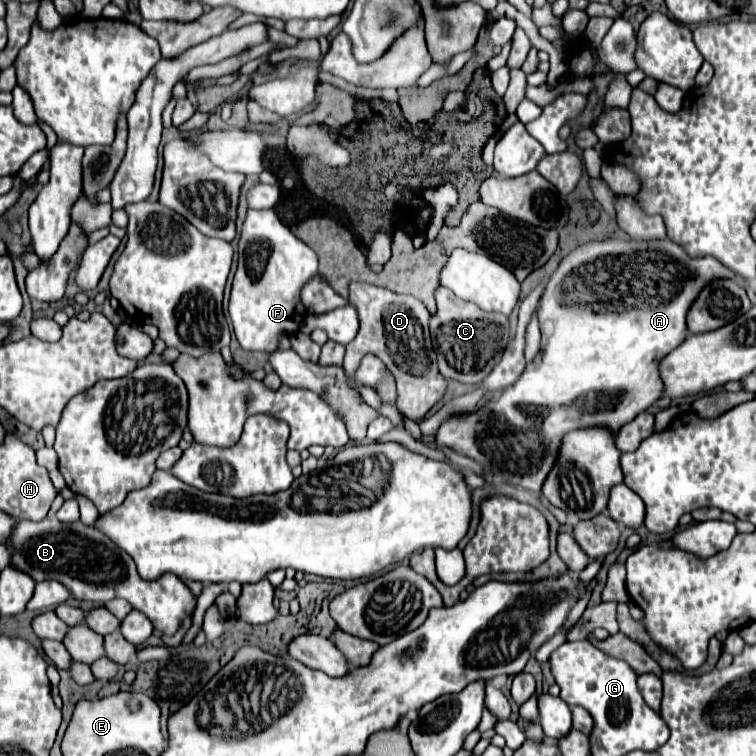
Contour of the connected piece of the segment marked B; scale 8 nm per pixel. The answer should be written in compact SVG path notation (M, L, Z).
M46 518L40 522L20 520L14 534L8 540L12 552L12 566L30 574L36 582L58 580L70 588L72 596L88 602L106 602L112 598L124 598L132 606L138 606L162 634L172 636L180 630L184 618L196 608L196 596L174 574L164 574L158 580L144 580L136 572L134 560L120 550L110 538L106 538L94 526L82 522L60 522Z

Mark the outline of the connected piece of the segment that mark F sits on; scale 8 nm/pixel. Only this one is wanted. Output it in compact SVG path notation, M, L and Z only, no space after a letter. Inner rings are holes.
M248 210L238 240L238 270L232 282L230 294L230 318L236 338L244 350L274 352L278 348L280 334L292 334L300 328L306 308L300 302L300 288L318 272L316 252L298 240L276 216L274 210Z

